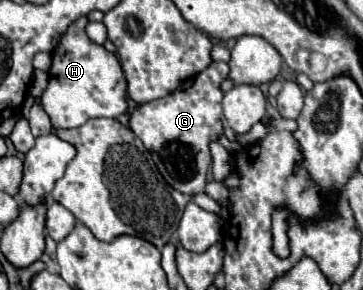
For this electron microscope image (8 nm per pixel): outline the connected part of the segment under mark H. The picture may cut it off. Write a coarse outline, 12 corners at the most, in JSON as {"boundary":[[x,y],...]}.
{"boundary":[[82,17],[42,93],[54,129],[128,111],[120,61]]}

